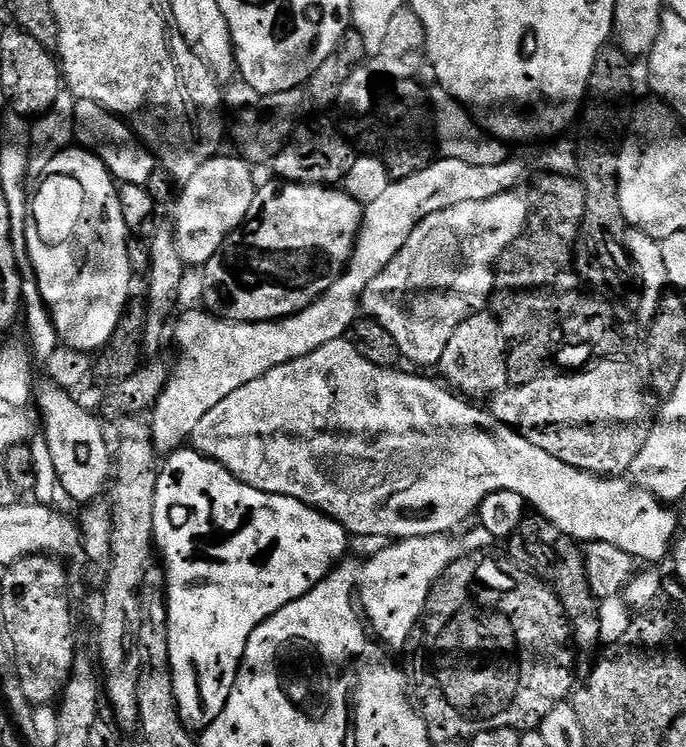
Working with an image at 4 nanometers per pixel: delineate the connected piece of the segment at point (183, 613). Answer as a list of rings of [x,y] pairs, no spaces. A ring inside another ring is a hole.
[[[191,446],[179,448],[163,461],[158,478],[158,486],[154,496],[154,538],[155,551],[164,558],[166,571],[166,599],[168,601],[168,641],[170,642],[170,666],[172,667],[172,685],[176,695],[176,707],[180,710],[180,721],[189,730],[203,730],[210,727],[222,714],[226,702],[236,684],[236,675],[240,672],[240,663],[244,661],[244,651],[248,639],[254,629],[263,620],[269,620],[282,606],[290,601],[302,598],[314,586],[328,577],[329,572],[349,555],[348,540],[350,533],[331,516],[316,511],[309,504],[295,500],[293,496],[279,496],[262,490],[254,490],[254,486],[246,486],[230,470],[226,470],[218,462],[206,458]]]

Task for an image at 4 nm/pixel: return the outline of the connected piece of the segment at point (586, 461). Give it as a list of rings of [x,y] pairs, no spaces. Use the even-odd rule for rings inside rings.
[[[600,358],[583,370],[572,370],[564,374],[568,376],[548,375],[537,374],[530,382],[509,386],[497,392],[490,400],[490,414],[500,424],[534,442],[538,450],[546,450],[546,454],[554,454],[554,458],[562,458],[562,462],[578,470],[592,472],[595,476],[623,477],[631,469],[634,458],[642,454],[642,446],[646,446],[646,438],[654,419],[653,413],[648,413],[649,393],[642,372],[640,377],[639,370],[628,358]]]

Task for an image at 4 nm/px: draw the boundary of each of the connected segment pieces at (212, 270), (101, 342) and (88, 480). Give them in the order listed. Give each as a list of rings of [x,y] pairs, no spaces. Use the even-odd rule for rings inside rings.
[[[275,182],[276,184],[264,184],[259,185],[256,197],[252,203],[252,215],[249,219],[245,220],[242,227],[233,232],[229,236],[228,240],[223,244],[218,250],[218,254],[214,254],[214,258],[210,258],[210,262],[206,262],[202,266],[202,272],[204,272],[204,304],[203,307],[207,311],[211,312],[212,315],[220,317],[221,320],[237,320],[240,324],[267,324],[270,320],[284,320],[288,316],[297,316],[302,310],[306,310],[306,306],[310,306],[314,301],[316,301],[319,296],[324,296],[326,290],[330,290],[330,286],[334,286],[334,282],[344,273],[345,268],[348,266],[348,260],[352,256],[352,251],[356,245],[356,235],[360,232],[360,223],[364,221],[364,208],[359,202],[354,198],[350,198],[348,193],[341,190],[336,186],[321,186],[319,184],[290,184],[287,182]]]
[[[72,146],[52,159],[47,175],[39,184],[40,189],[37,192],[35,189],[30,200],[30,220],[34,227],[27,237],[30,262],[42,298],[51,312],[61,341],[67,347],[78,352],[99,353],[111,343],[124,308],[134,292],[134,277],[127,257],[130,237],[126,218],[122,218],[117,181],[102,160],[83,147]]]
[[[44,382],[44,385],[39,385],[34,400],[37,405],[40,403],[38,416],[42,421],[42,435],[54,458],[59,487],[64,496],[66,494],[70,499],[77,500],[80,506],[87,506],[99,501],[104,487],[107,484],[109,487],[114,476],[114,452],[110,444],[108,448],[104,428],[100,425],[101,417],[91,416],[72,396],[75,395],[69,389]]]

